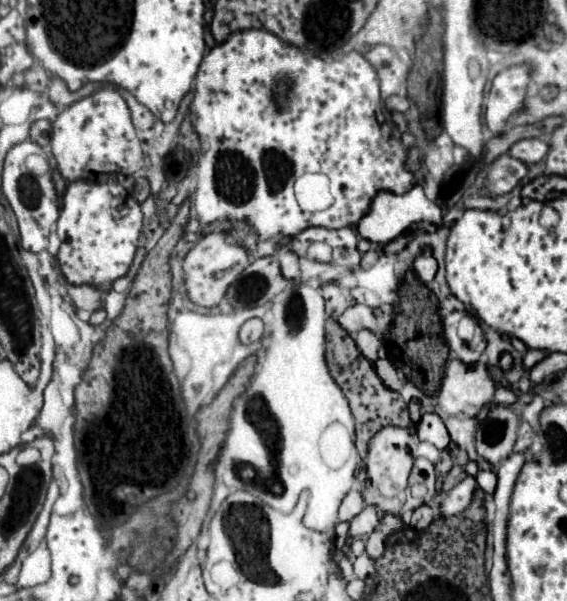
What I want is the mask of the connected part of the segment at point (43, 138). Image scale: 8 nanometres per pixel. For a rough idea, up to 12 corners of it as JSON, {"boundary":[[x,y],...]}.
{"boundary":[[35,121],[31,125],[31,141],[41,147],[49,145],[51,121]]}

